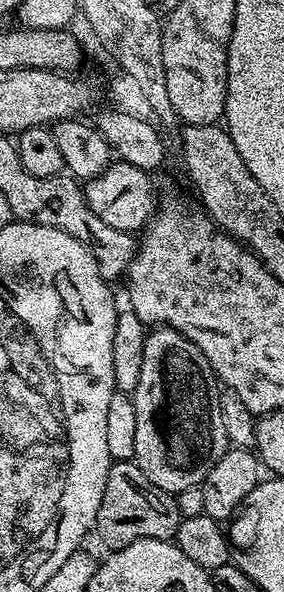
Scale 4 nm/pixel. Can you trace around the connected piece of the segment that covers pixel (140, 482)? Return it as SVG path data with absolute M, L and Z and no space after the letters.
M113 461L106 476L106 488L102 492L102 504L98 508L95 533L100 533L102 541L108 545L109 551L121 550L134 540L162 540L167 542L175 539L176 529L180 526L178 504L173 495L167 494L162 488L150 484L146 476L138 469L135 461Z

